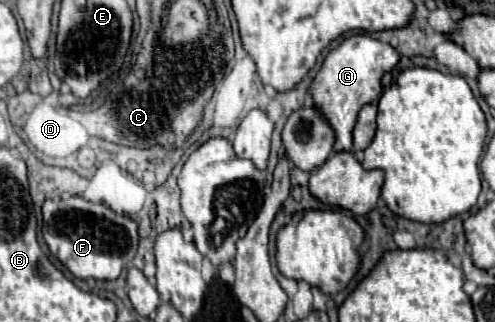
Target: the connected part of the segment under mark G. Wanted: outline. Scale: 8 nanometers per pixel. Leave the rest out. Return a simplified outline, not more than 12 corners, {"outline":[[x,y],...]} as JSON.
{"outline":[[367,34],[333,48],[307,88],[353,148],[363,104],[381,96],[381,76],[399,52]]}

